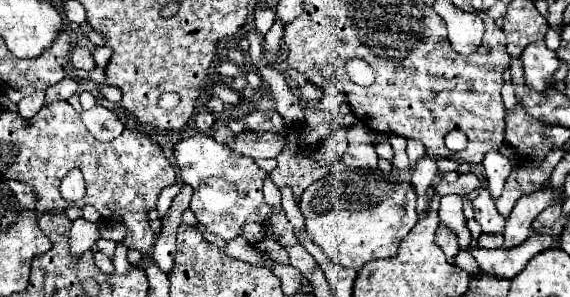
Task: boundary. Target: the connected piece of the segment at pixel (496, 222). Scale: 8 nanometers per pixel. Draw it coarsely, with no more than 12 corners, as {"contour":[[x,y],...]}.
{"contour":[[486,188],[472,202],[474,218],[486,234],[504,230],[506,218],[496,210]]}

